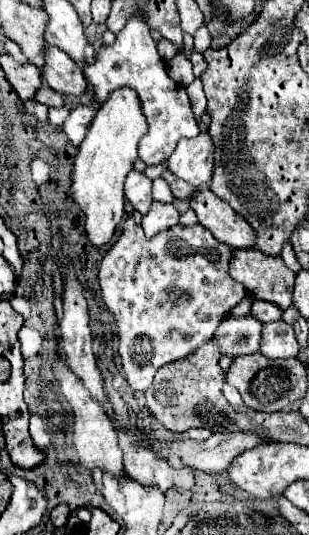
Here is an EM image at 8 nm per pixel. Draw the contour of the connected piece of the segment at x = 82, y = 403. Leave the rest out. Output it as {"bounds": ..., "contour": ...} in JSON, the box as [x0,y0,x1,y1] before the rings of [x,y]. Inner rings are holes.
{"bounds":[54,361,124,477],"contour":[[[56,361],[54,363],[54,375],[60,383],[60,389],[66,397],[66,401],[72,405],[74,409],[74,449],[78,453],[80,465],[84,469],[88,469],[90,473],[94,469],[100,469],[102,473],[110,473],[114,477],[124,475],[124,465],[122,465],[122,451],[118,447],[118,437],[116,431],[112,429],[108,417],[104,415],[104,411],[100,409],[100,405],[96,401],[92,401],[92,397],[88,395],[88,391],[84,391],[84,385],[80,383],[80,379],[70,371],[70,367],[66,367],[64,361]]]}

